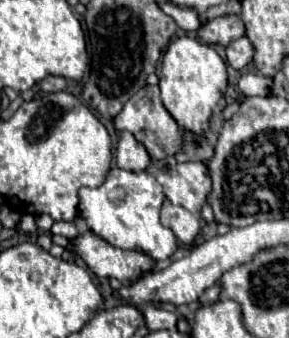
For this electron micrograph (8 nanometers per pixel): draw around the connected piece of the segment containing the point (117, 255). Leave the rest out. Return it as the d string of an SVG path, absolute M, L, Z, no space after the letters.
M91 230L73 238L71 244L75 252L85 260L89 270L103 278L117 278L121 282L129 282L153 268L153 260L147 254L115 248L103 238L95 236L95 232Z

